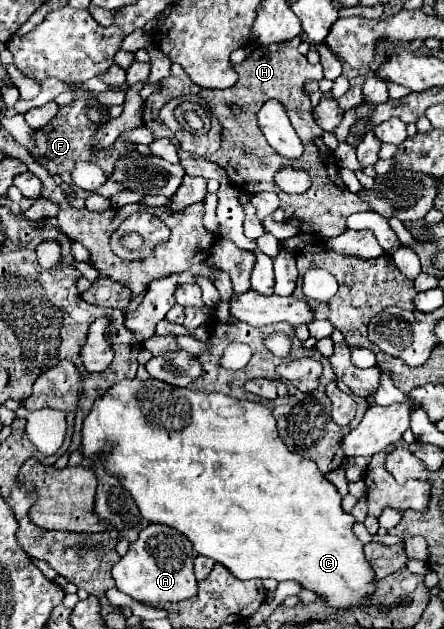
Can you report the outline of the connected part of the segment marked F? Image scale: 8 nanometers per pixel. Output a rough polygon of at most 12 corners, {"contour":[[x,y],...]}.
{"contour":[[87,91],[59,107],[35,131],[31,155],[73,189],[75,163],[91,161],[107,175],[127,149],[121,141],[91,153]]}

